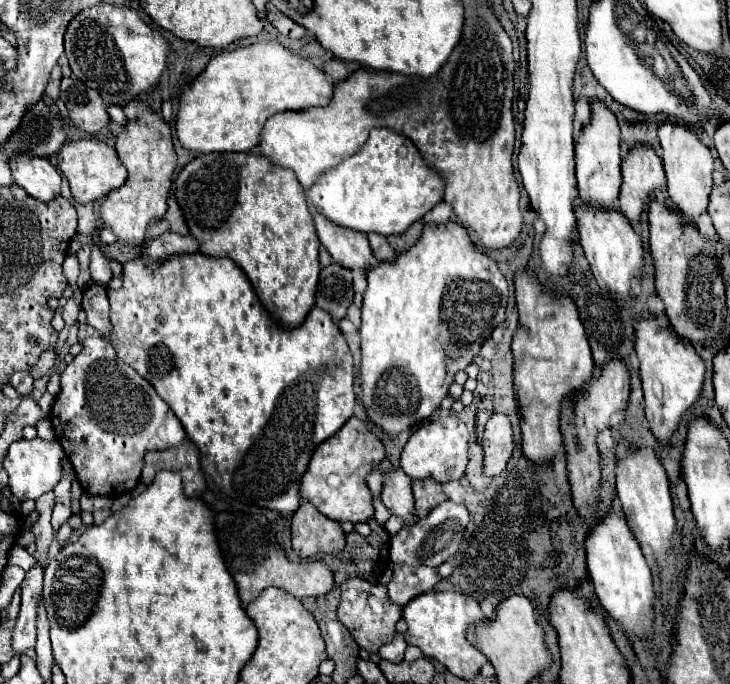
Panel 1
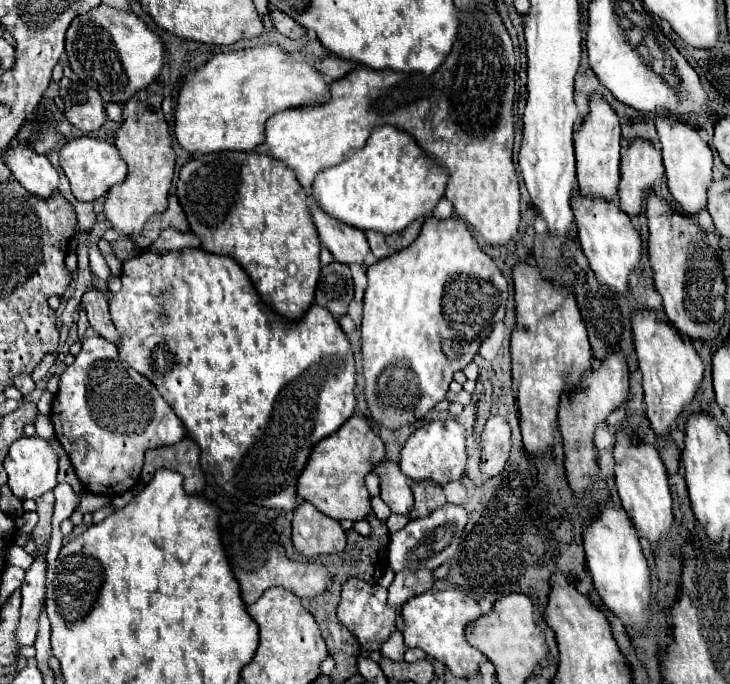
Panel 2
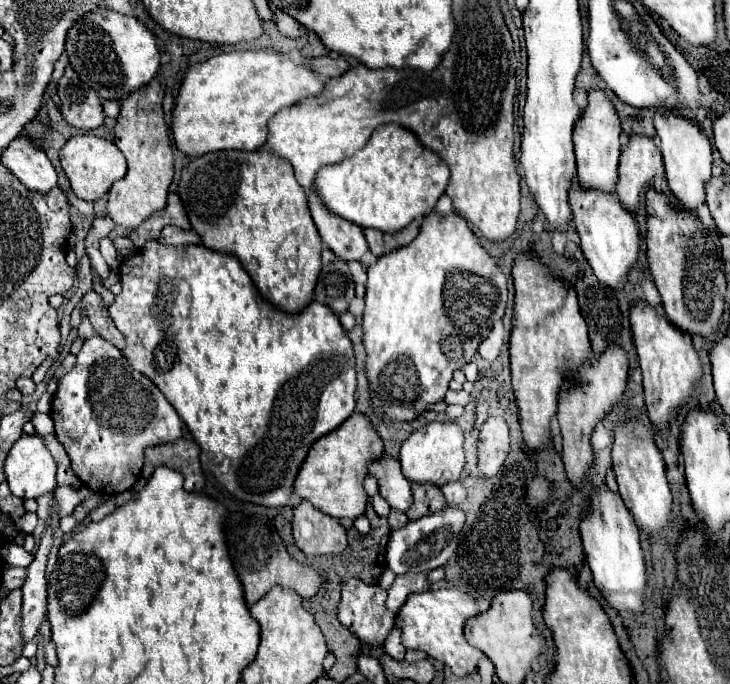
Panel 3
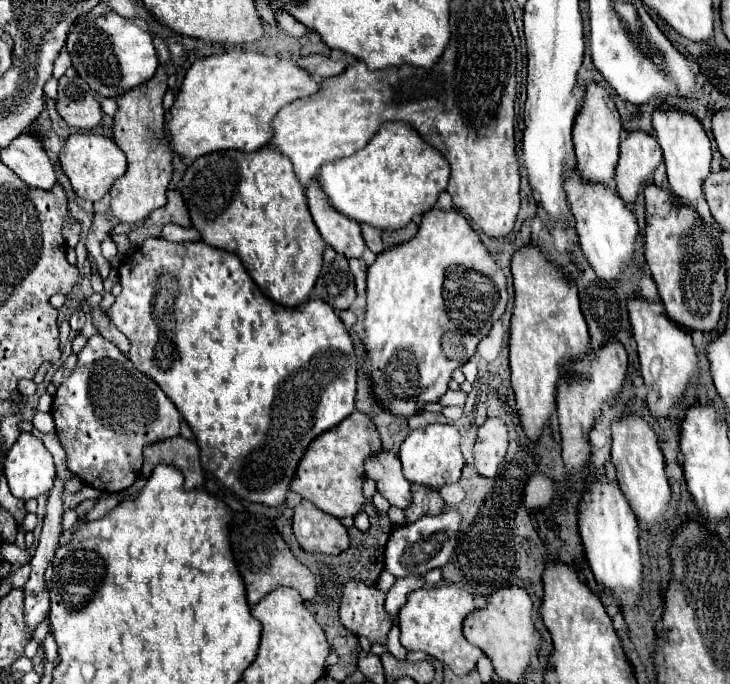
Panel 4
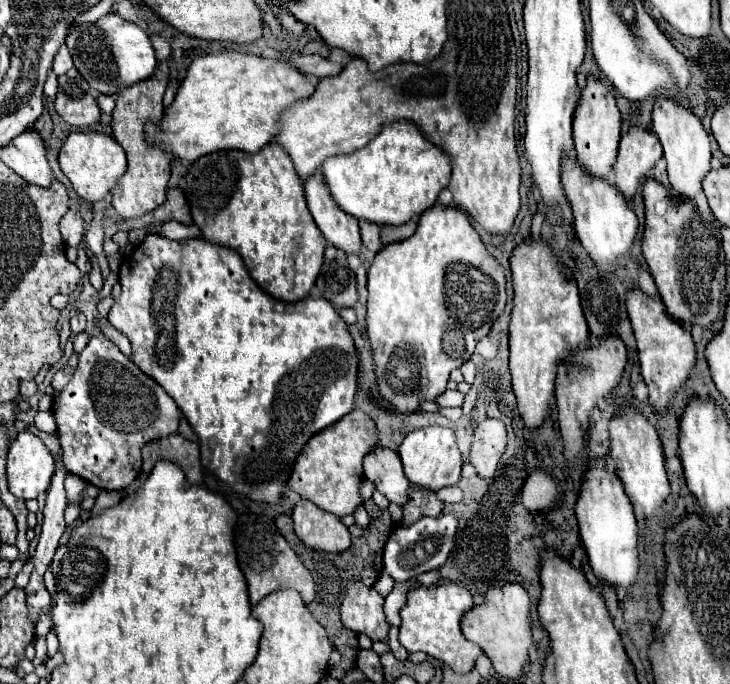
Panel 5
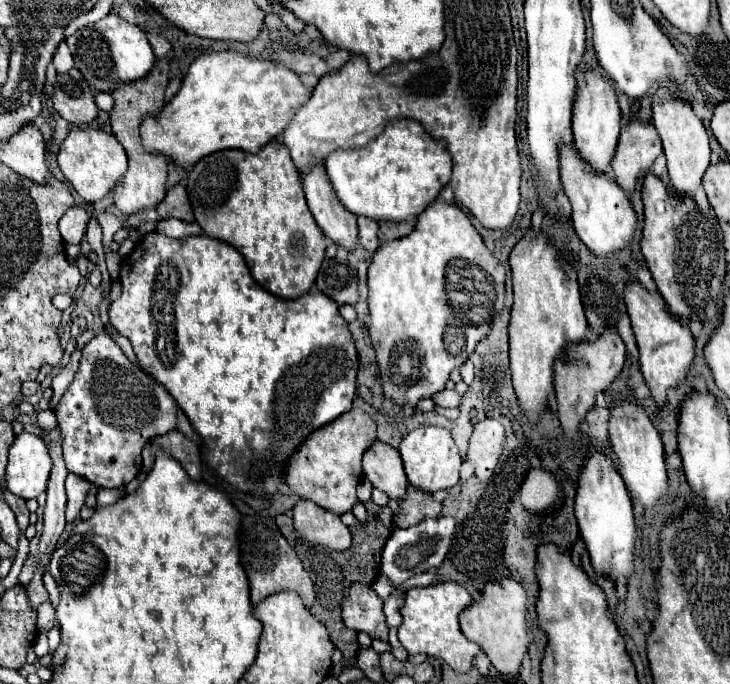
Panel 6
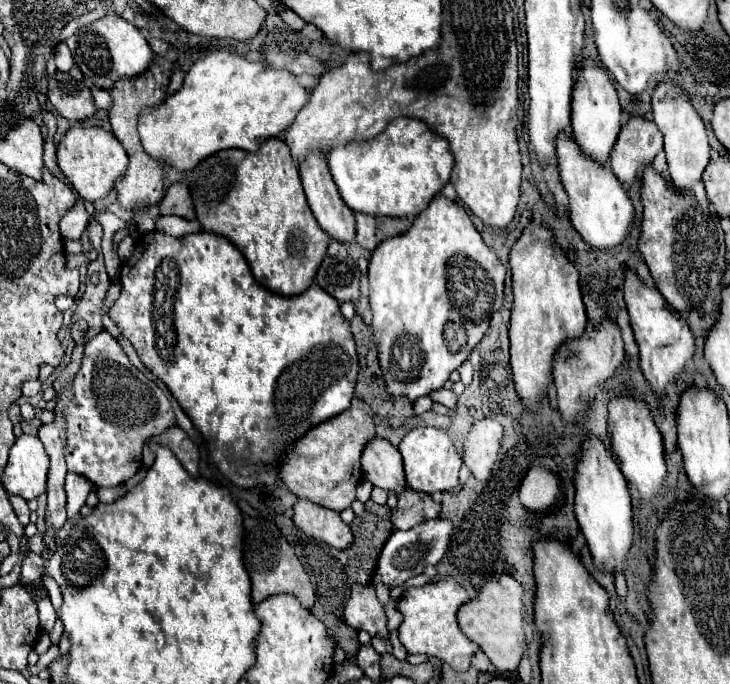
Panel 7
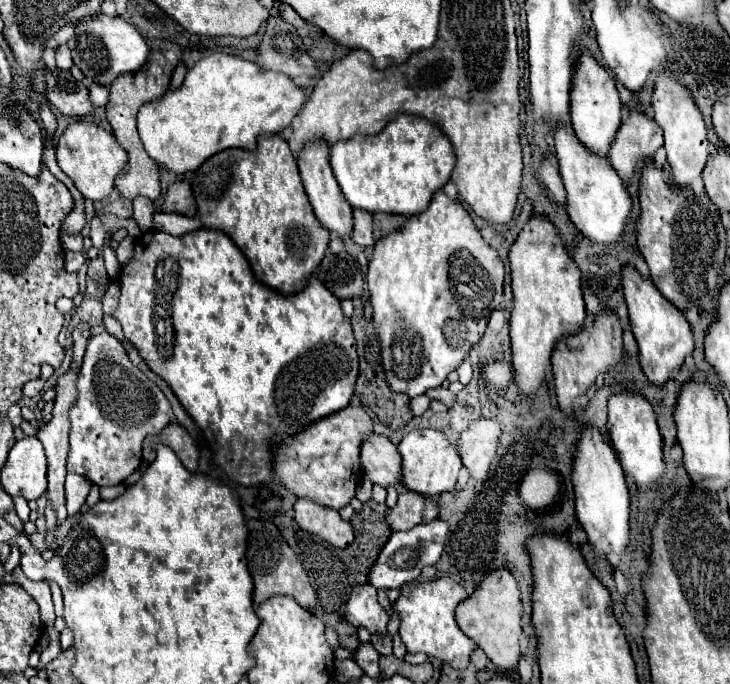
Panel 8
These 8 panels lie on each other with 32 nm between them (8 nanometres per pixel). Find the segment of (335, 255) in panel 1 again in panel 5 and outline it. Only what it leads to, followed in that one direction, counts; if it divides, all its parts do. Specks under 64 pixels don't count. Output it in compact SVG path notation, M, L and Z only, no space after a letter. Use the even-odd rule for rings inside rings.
M320 172L308 178L304 192L306 192L310 214L314 216L314 222L320 228L326 242L330 242L334 248L346 254L360 254L364 246L362 246L358 220L354 220L352 216L336 208L336 204L332 204L334 200L328 188L324 186Z

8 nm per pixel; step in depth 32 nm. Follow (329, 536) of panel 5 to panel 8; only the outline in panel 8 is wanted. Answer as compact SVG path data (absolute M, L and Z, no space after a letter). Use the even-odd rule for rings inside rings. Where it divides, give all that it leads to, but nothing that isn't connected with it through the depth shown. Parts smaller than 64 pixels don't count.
M298 498L294 504L294 512L294 520L304 532L320 536L336 548L346 548L354 540L350 522L344 522L332 508L314 504L306 498Z

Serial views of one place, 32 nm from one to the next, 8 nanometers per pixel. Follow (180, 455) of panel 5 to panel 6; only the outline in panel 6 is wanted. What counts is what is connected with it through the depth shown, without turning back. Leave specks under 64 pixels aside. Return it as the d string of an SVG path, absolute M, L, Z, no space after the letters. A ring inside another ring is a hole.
M172 430L164 436L154 438L150 444L146 444L144 450L142 450L144 472L148 472L152 468L154 458L156 458L156 452L154 452L156 448L166 450L174 460L178 460L182 464L182 468L188 472L190 480L196 480L196 482L200 480L200 450L184 434L180 434L178 430Z

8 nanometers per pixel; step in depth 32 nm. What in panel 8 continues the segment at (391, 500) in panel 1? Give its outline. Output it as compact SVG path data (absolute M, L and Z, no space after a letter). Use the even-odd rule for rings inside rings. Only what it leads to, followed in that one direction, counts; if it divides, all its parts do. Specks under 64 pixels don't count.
M370 434L368 440L362 442L360 462L364 474L378 486L402 486L402 460L396 446L380 436Z

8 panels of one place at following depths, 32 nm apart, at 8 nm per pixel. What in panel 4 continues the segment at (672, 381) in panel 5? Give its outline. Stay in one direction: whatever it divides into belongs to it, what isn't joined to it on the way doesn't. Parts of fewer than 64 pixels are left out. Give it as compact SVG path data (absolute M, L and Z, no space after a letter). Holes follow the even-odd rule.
M640 296L628 300L632 334L638 344L640 372L646 386L646 404L652 418L668 418L672 406L686 394L688 386L698 378L698 356L692 346L690 332L674 324L660 302L652 304Z

